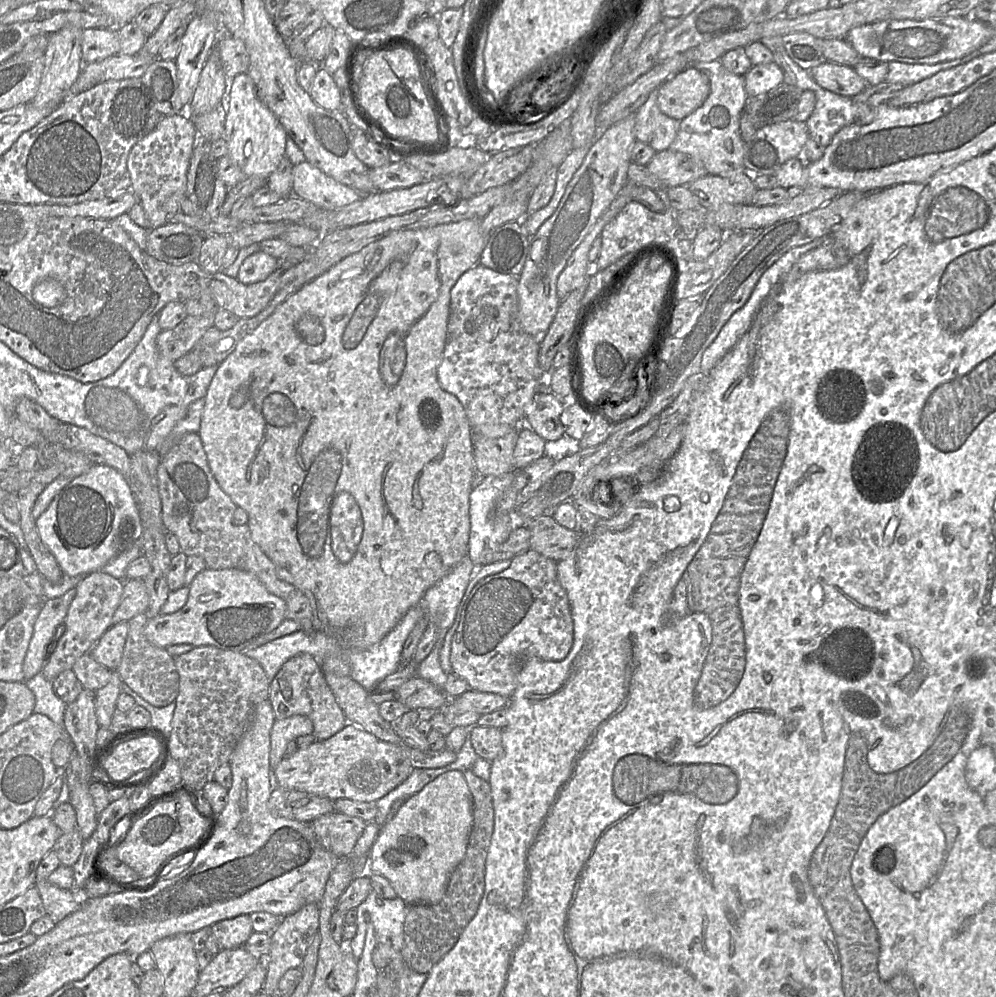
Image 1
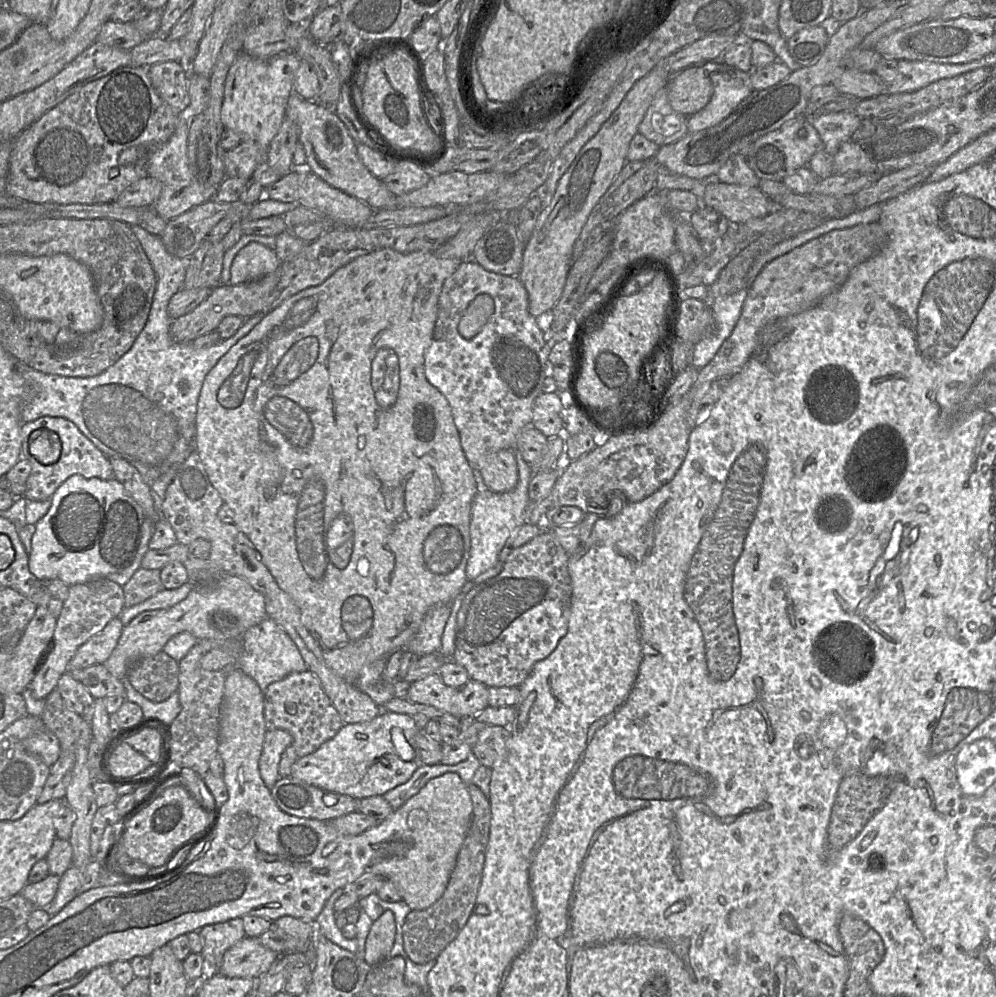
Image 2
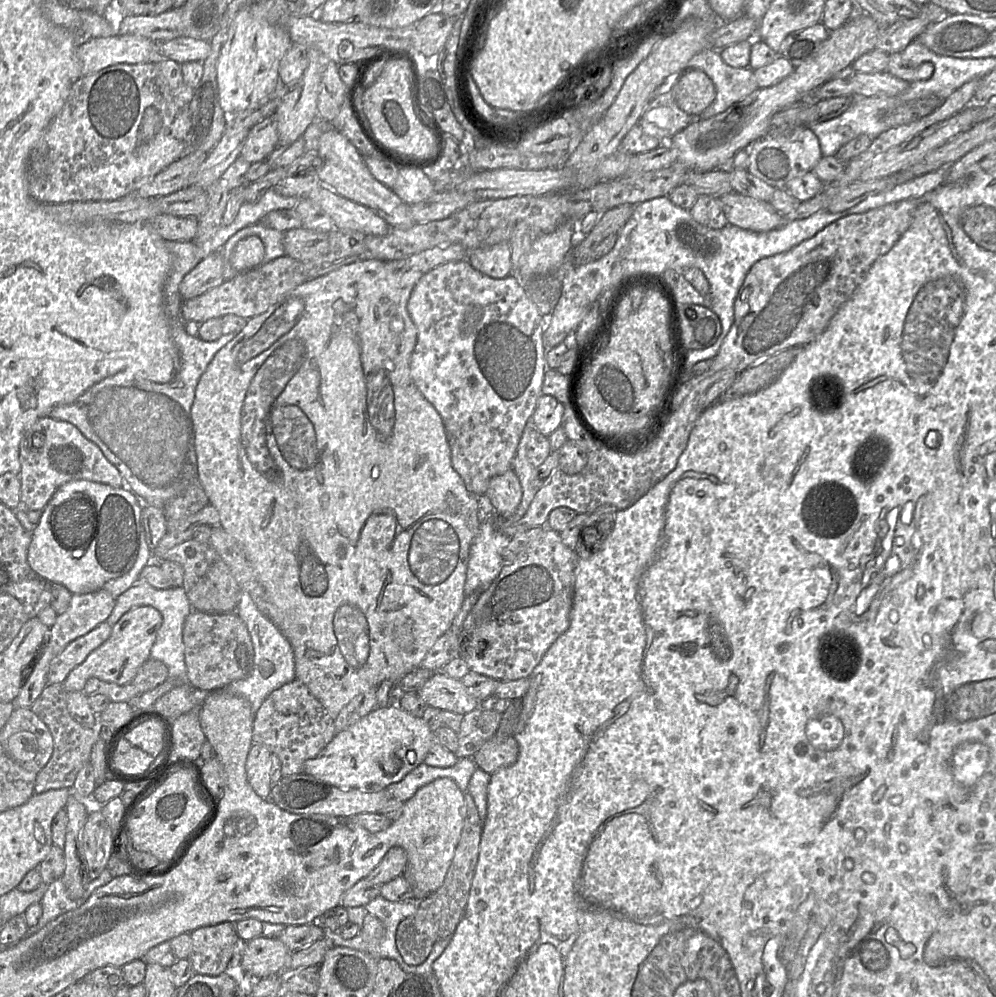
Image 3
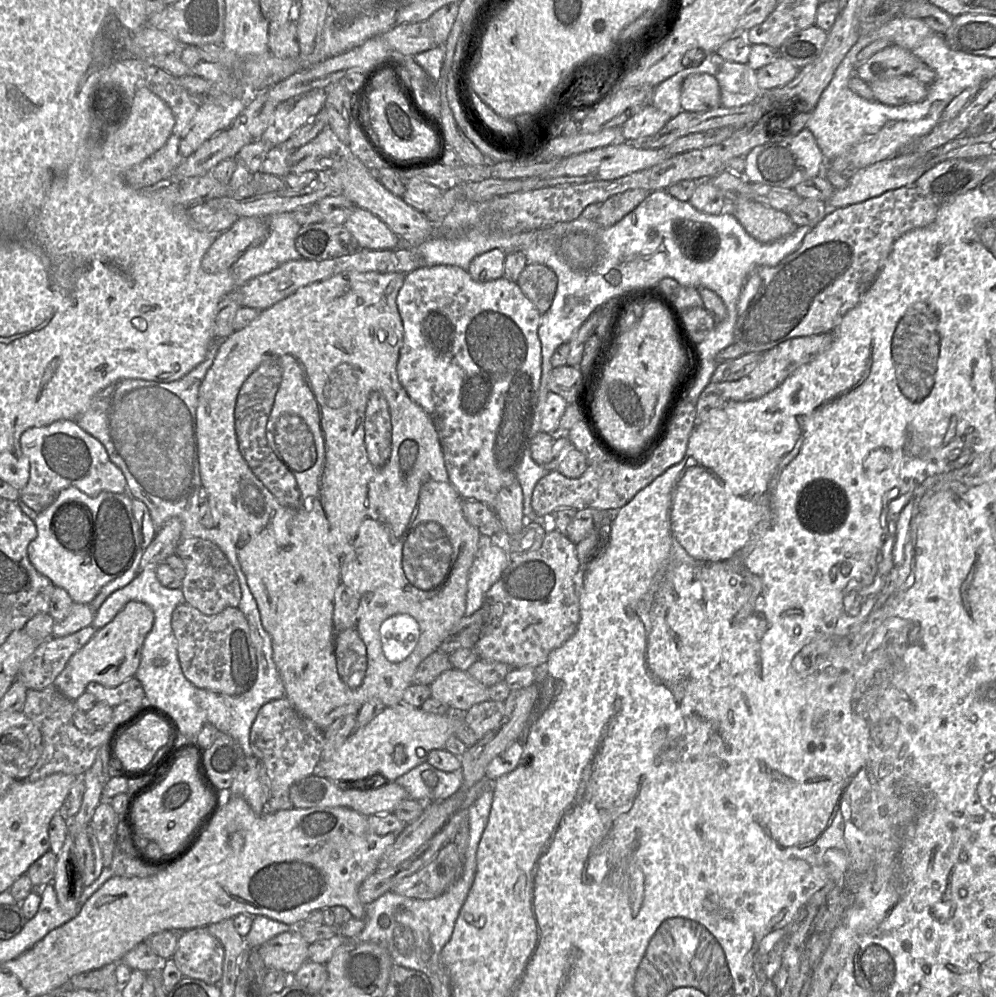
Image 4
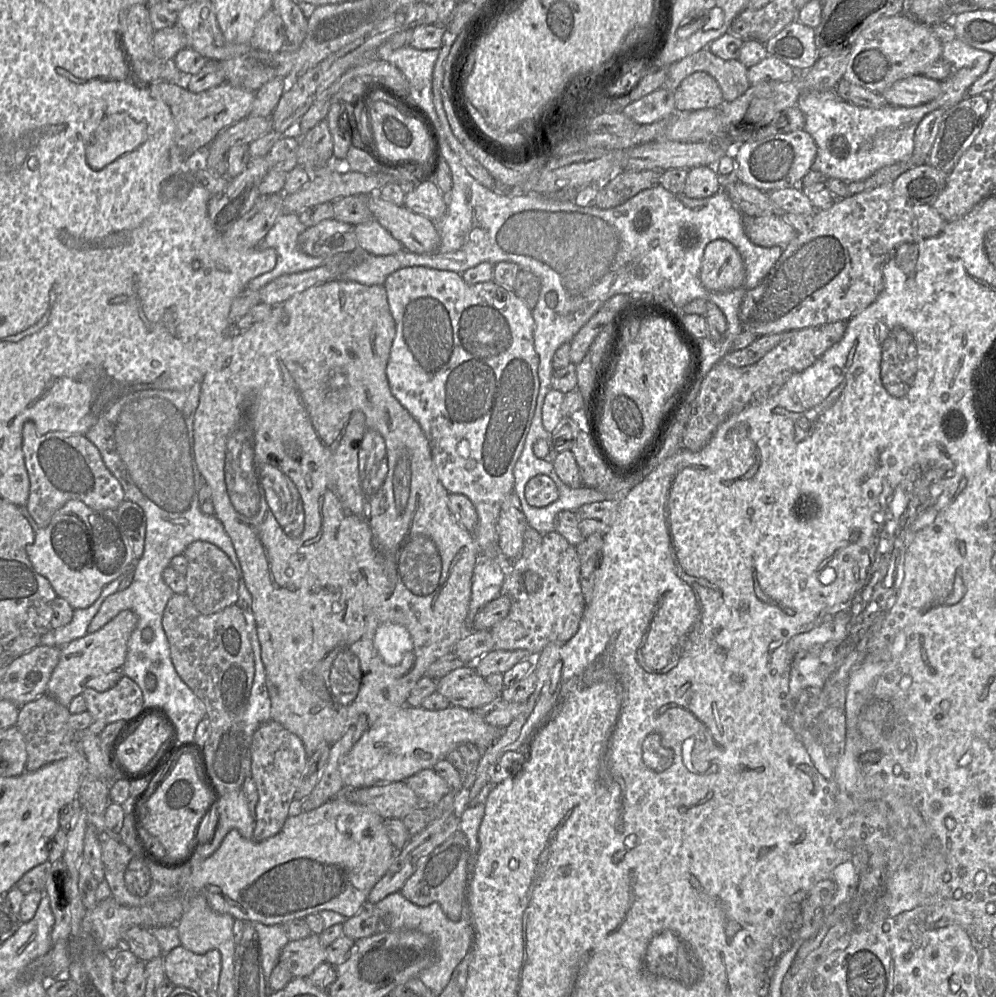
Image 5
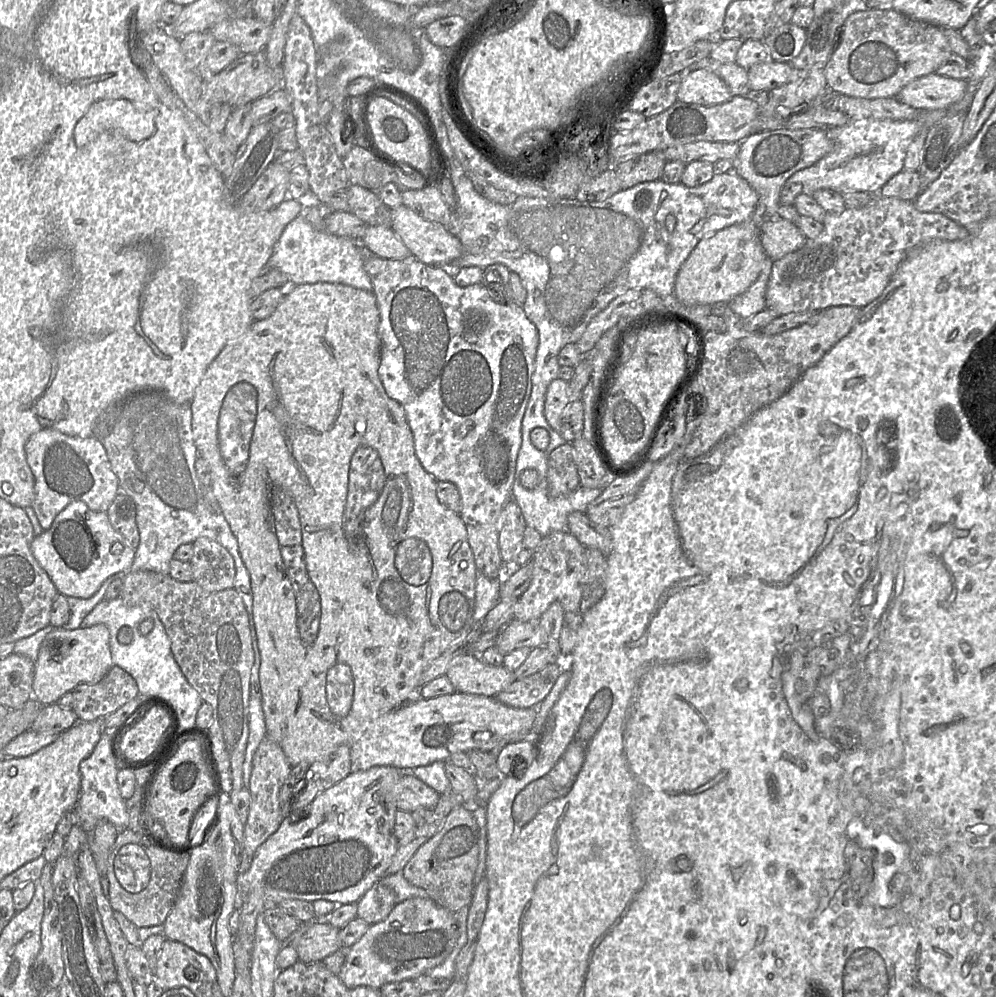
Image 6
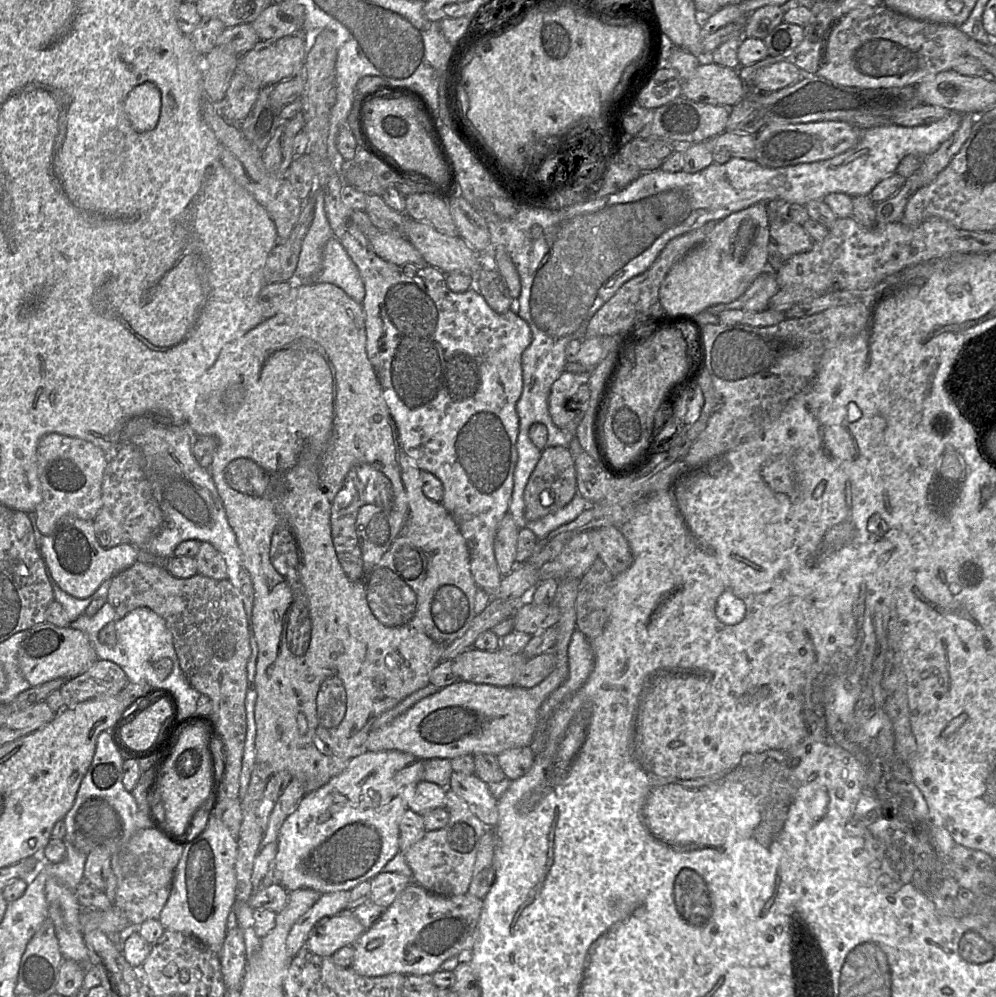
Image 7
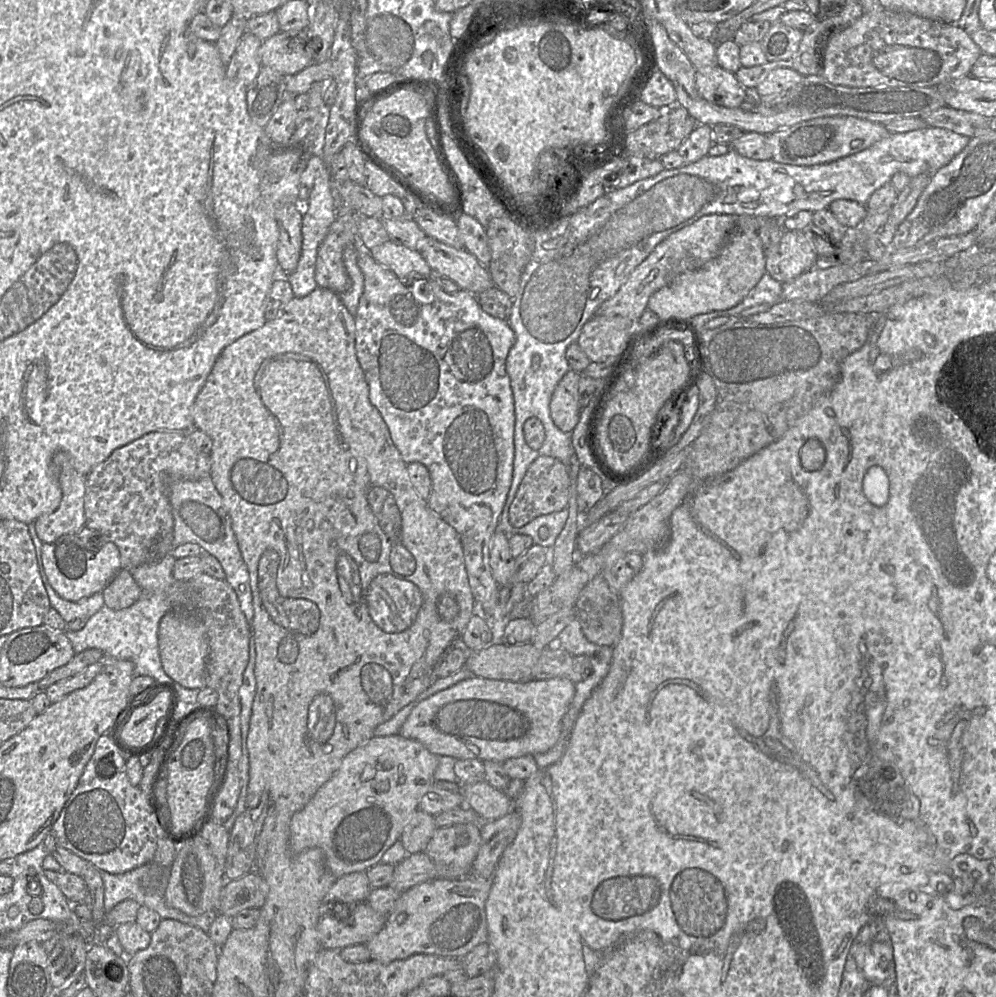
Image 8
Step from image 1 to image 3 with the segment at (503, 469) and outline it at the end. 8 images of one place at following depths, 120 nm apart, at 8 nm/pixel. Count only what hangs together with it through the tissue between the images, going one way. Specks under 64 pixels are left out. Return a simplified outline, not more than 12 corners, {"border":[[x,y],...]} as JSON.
{"border":[[511,468],[490,480],[481,506],[512,515],[522,486]]}

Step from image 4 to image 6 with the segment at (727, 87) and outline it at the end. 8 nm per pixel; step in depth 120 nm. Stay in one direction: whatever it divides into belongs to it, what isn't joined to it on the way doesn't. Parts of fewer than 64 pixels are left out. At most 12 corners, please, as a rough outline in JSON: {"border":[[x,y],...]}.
{"border":[[710,56],[691,65],[709,69],[728,86],[732,96],[750,91],[748,69],[721,63]]}

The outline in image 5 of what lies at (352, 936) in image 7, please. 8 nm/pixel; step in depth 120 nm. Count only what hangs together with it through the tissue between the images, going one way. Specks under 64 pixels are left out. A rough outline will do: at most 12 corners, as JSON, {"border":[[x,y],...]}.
{"border":[[318,934],[289,940],[280,957],[292,977],[308,978],[325,960]]}

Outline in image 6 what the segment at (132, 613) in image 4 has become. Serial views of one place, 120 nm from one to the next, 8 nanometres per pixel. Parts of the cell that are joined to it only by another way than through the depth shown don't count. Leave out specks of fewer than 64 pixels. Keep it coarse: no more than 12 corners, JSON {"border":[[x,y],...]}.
{"border":[[97,624],[53,628],[34,662],[32,698],[55,704],[113,665]]}

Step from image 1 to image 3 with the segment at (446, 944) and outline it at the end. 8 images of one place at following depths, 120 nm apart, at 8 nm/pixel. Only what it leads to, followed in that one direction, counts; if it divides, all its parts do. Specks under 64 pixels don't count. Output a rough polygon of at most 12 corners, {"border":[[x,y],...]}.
{"border":[[465,795],[460,840],[443,884],[400,921],[396,947],[419,965],[462,919],[483,824]]}

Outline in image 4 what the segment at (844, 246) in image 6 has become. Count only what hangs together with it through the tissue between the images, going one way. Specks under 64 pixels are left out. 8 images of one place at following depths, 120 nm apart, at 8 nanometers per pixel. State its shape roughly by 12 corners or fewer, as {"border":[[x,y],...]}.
{"border":[[916,187],[836,208],[749,273],[734,343],[832,332],[893,243],[939,205]]}

